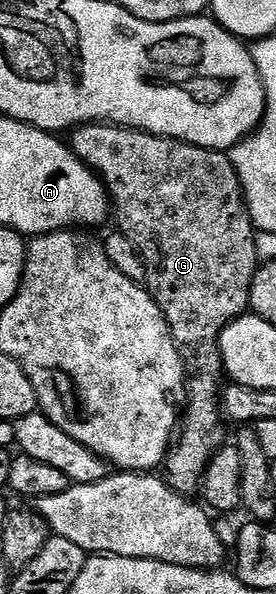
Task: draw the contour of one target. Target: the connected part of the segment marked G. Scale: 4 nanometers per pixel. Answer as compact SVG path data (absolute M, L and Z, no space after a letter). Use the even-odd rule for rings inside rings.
M87 123L79 125L77 129L69 134L68 144L73 149L74 154L81 161L86 162L95 173L101 177L102 182L106 184L106 191L110 194L112 202L113 220L118 220L117 228L124 235L128 235L128 239L132 239L132 243L136 243L136 247L140 251L140 255L146 264L146 280L145 288L148 290L154 302L160 307L160 311L166 316L168 327L174 336L174 342L178 344L178 350L182 356L182 361L186 365L186 376L188 378L188 400L184 406L184 420L180 425L180 432L177 434L176 440L171 444L164 462L164 480L172 486L182 497L193 498L195 494L202 488L202 480L208 471L208 463L212 463L212 459L227 444L226 425L227 418L224 416L222 407L222 391L224 388L224 370L222 368L222 351L220 349L220 339L222 333L237 317L243 316L250 309L250 292L252 291L252 283L254 276L260 264L258 260L258 252L256 251L256 230L254 228L254 220L250 218L250 209L246 206L246 196L242 190L242 184L238 178L236 167L230 162L229 156L225 152L217 149L205 149L204 147L196 147L189 145L183 141L177 141L171 137L157 137L151 133L146 133L143 129L127 129L125 125L108 125L105 123Z

